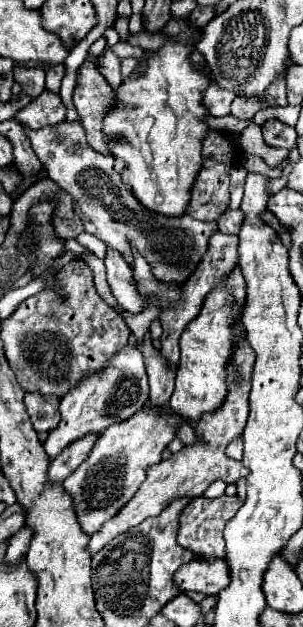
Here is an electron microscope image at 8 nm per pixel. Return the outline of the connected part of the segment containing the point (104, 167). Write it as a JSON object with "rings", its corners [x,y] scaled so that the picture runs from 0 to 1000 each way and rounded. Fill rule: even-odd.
{"rings":[[[224,195],[99,207],[73,201],[86,217],[106,226],[119,249],[132,252],[158,284],[172,284],[198,300],[211,300],[251,319],[251,338],[277,357],[277,367],[323,376],[350,392],[403,402],[409,415],[436,424],[429,389],[442,389],[469,408],[502,421],[521,447],[581,447],[614,450],[647,424],[647,415],[673,405],[686,392],[686,376],[719,364],[713,354],[660,354],[627,348],[620,341],[594,348],[515,344],[488,338],[442,313],[422,306],[422,297],[396,287],[396,278],[376,271],[376,252],[343,249],[297,236],[277,217],[277,204],[264,195]]]}

